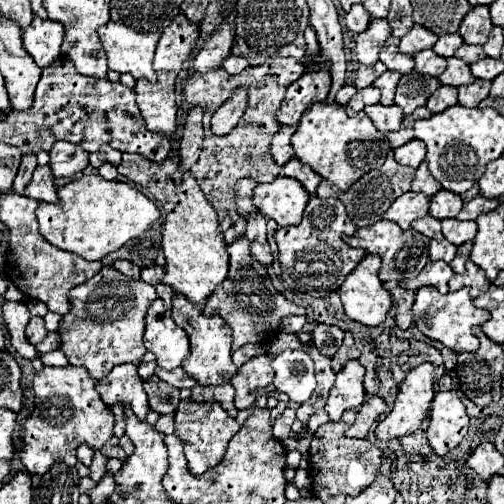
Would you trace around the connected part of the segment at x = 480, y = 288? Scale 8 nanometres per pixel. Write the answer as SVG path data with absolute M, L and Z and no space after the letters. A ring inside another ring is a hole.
M471 260L467 262L467 272L461 274L461 276L453 276L451 282L449 282L449 288L451 288L451 290L459 290L459 288L463 288L463 286L467 286L467 288L471 290L471 292L469 292L471 298L477 298L477 296L481 296L483 292L489 290L489 280L487 280L485 274L481 272L481 268L475 266Z

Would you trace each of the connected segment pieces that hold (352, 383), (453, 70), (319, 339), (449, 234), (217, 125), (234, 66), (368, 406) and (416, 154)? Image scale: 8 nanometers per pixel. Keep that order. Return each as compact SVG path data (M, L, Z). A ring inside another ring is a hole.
M357 360L347 362L337 372L337 380L329 390L329 398L325 404L325 412L333 422L339 422L345 410L355 410L363 404L365 400L363 374L365 374L365 368Z
M449 58L447 60L447 70L439 76L439 82L445 84L445 86L463 86L463 84L471 84L475 82L475 76L471 76L471 70L469 66L459 60L459 58Z
M319 324L315 326L315 330L311 332L311 342L313 346L323 354L323 356L333 356L341 344L343 344L343 330L337 326L327 326L327 324Z
M447 218L447 220L441 220L441 224L443 224L443 236L455 246L461 246L463 242L473 240L477 234L477 224L473 220L461 222L457 218Z
M237 88L229 100L225 100L211 118L211 130L215 136L229 134L237 124L243 112L247 110L247 90Z
M229 56L229 58L223 62L223 68L225 68L229 74L241 74L247 66L249 66L249 60L247 60L247 58L237 58L237 56Z
M379 396L367 398L367 402L357 410L357 420L355 424L345 432L349 438L367 438L371 426L379 420L379 416L385 412L387 404Z
M411 140L395 150L395 160L403 166L417 168L425 158L425 144L421 140Z

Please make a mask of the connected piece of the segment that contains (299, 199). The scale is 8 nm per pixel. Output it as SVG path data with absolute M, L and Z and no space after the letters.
M285 176L275 178L271 184L259 184L253 192L253 204L259 208L259 212L265 218L275 220L279 226L295 226L303 218L303 210L307 204L309 196L303 192L303 186L297 180L287 180Z

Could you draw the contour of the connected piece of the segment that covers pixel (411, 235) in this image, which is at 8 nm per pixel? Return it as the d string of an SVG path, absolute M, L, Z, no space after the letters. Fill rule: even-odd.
M379 220L373 226L359 228L351 238L345 236L345 242L353 248L363 248L365 252L377 254L381 258L379 278L383 282L387 280L403 282L403 280L415 278L423 270L423 266L429 262L429 238L415 230L401 230L395 222L387 222L387 220Z

